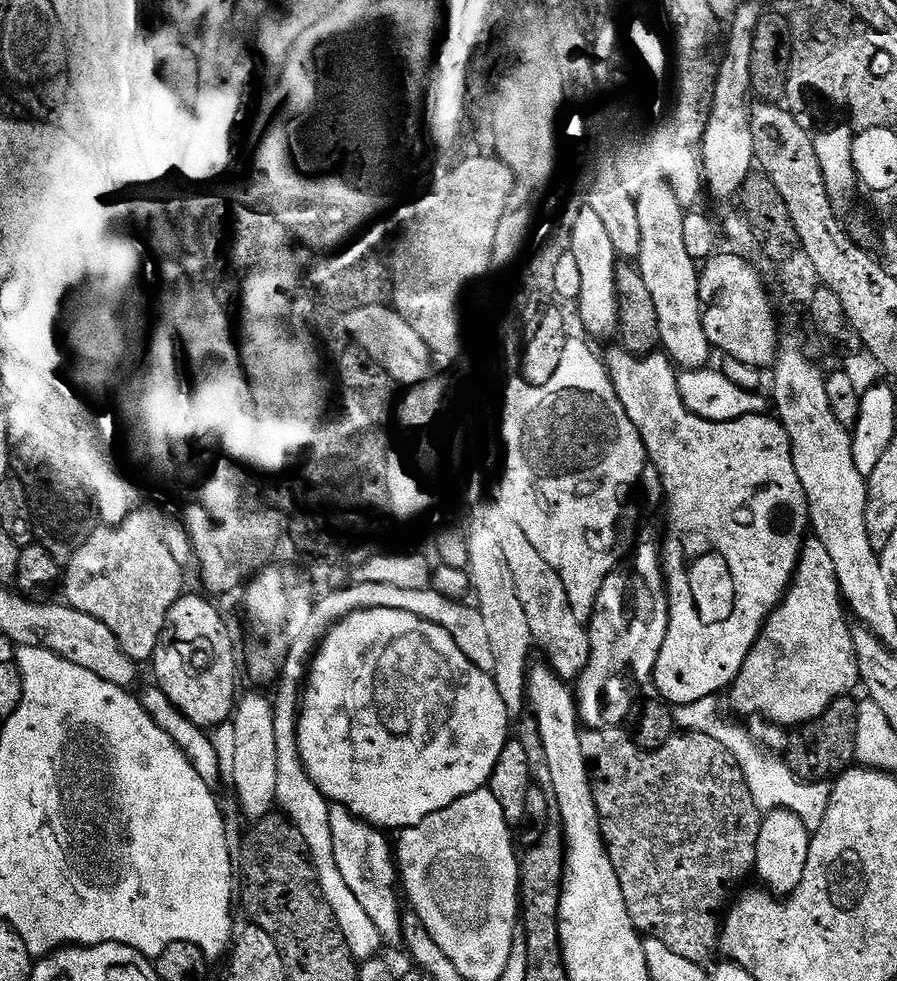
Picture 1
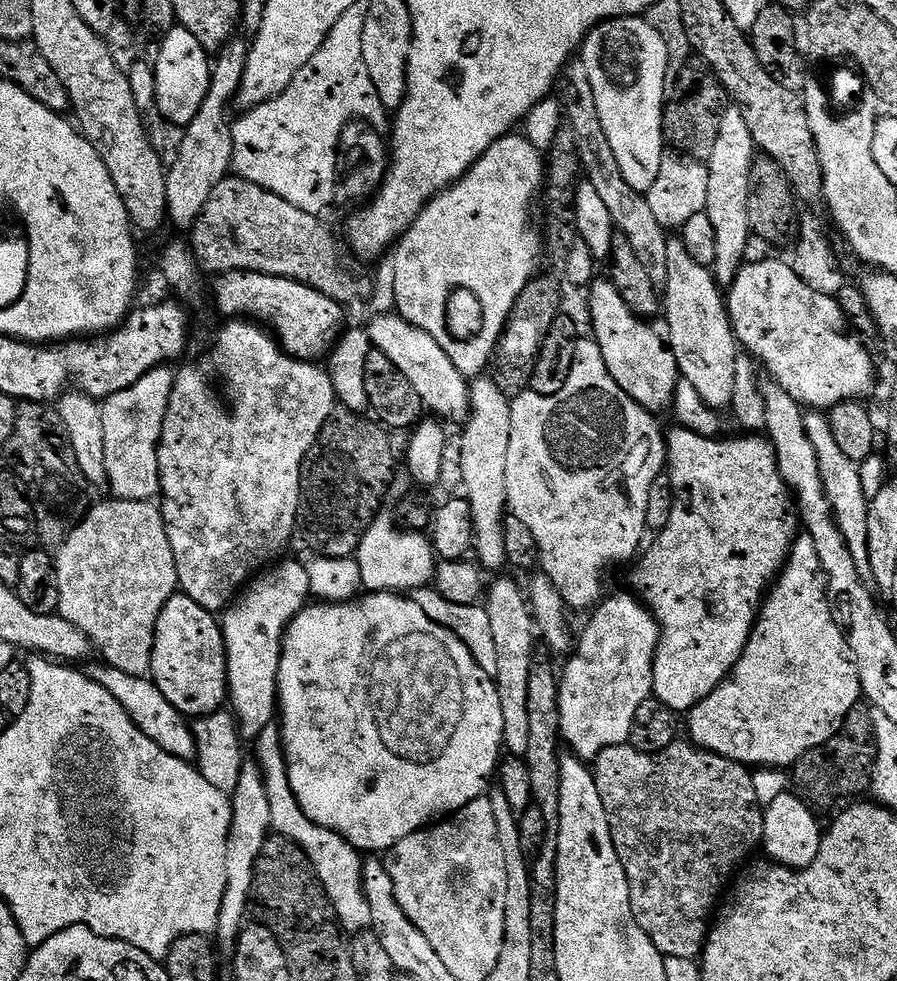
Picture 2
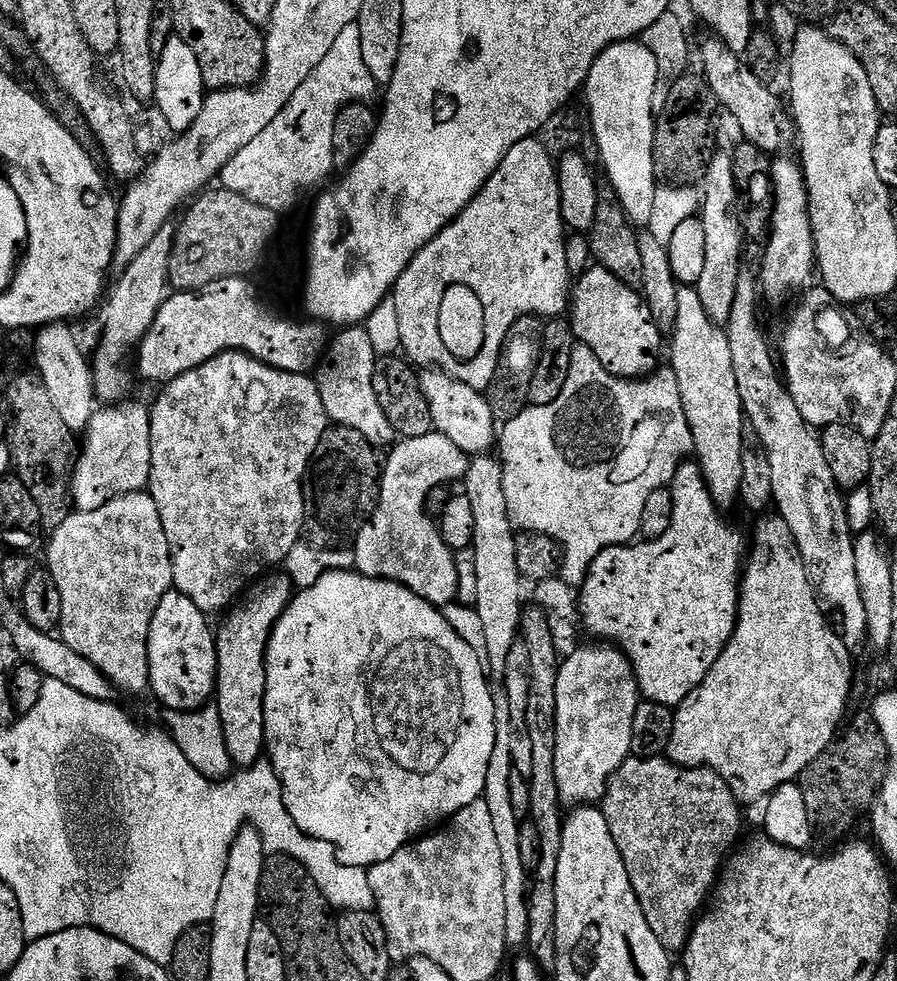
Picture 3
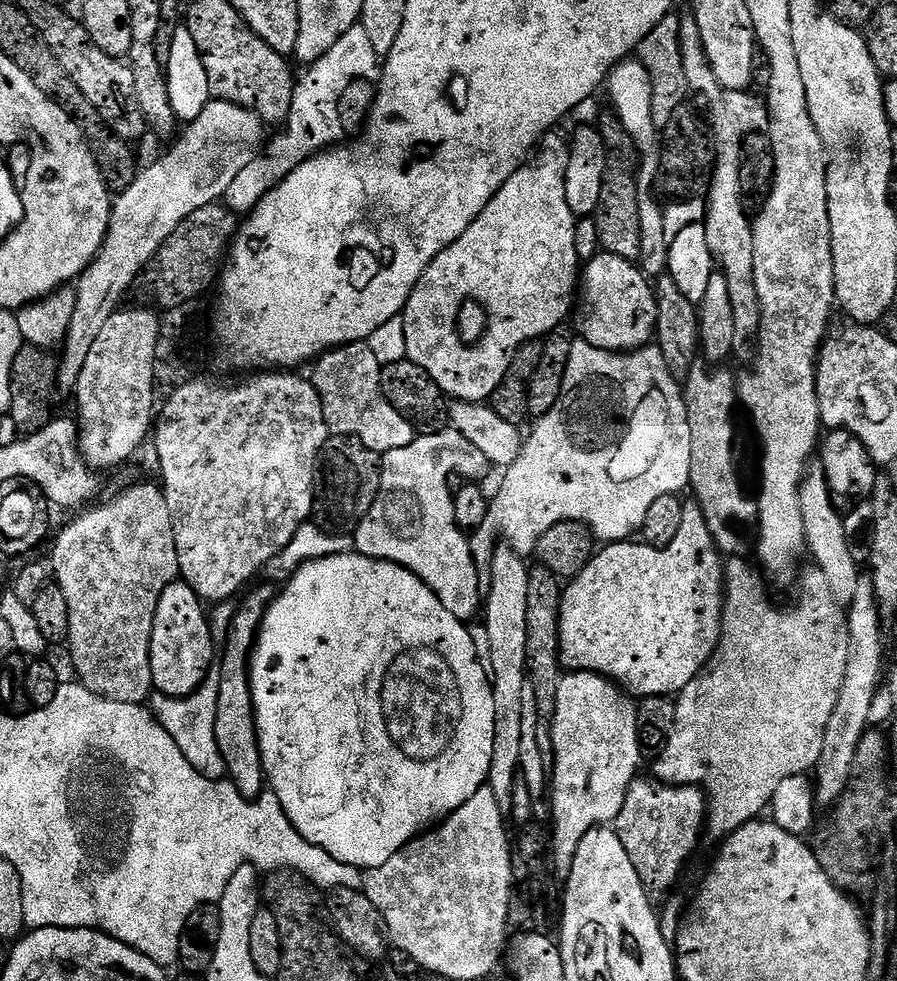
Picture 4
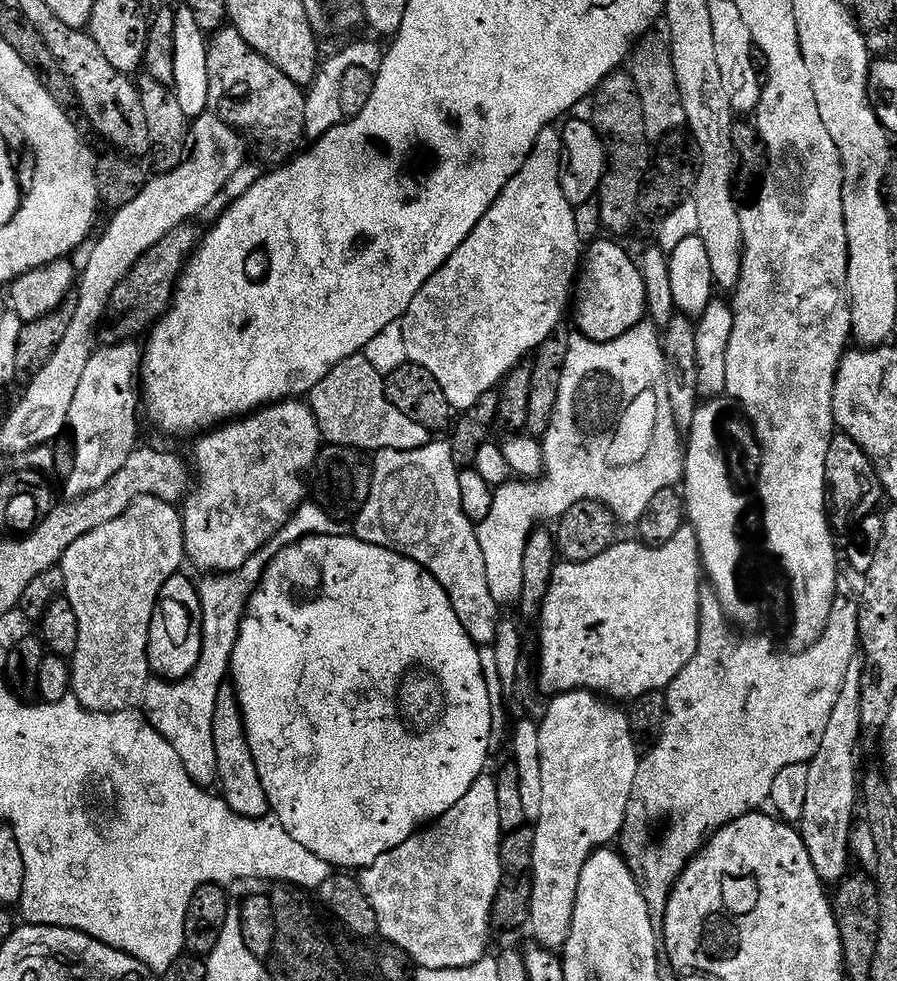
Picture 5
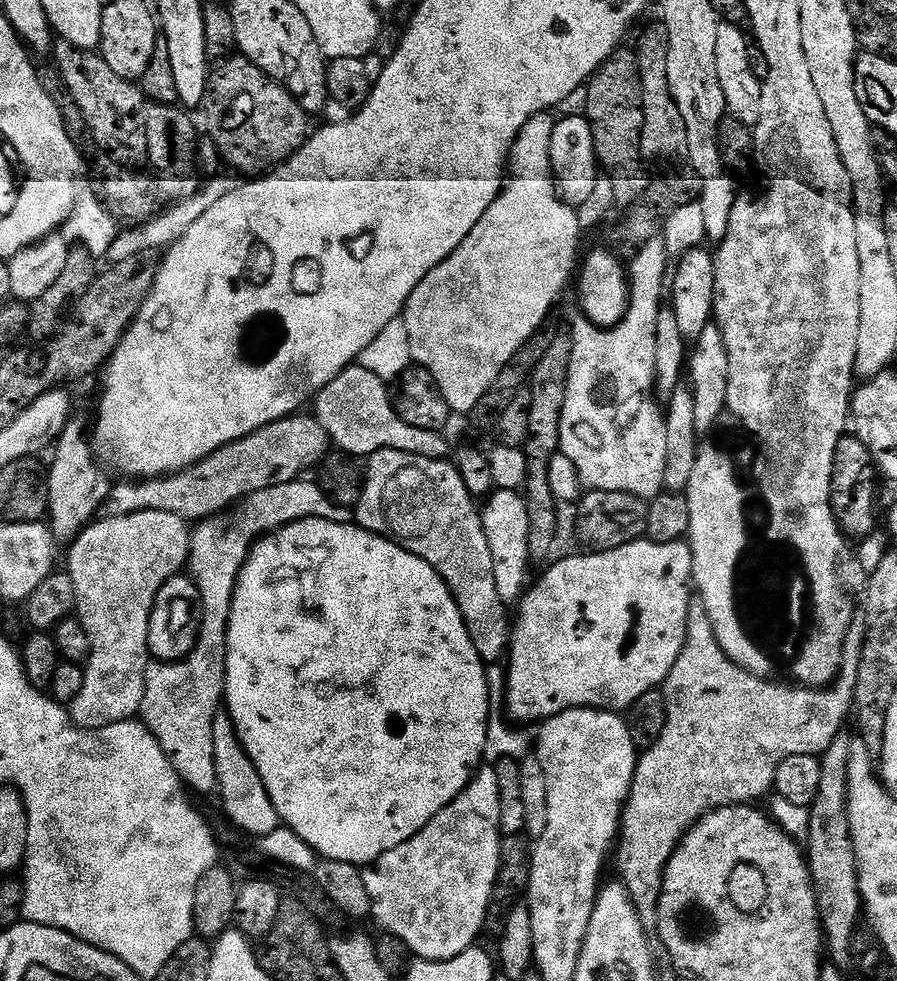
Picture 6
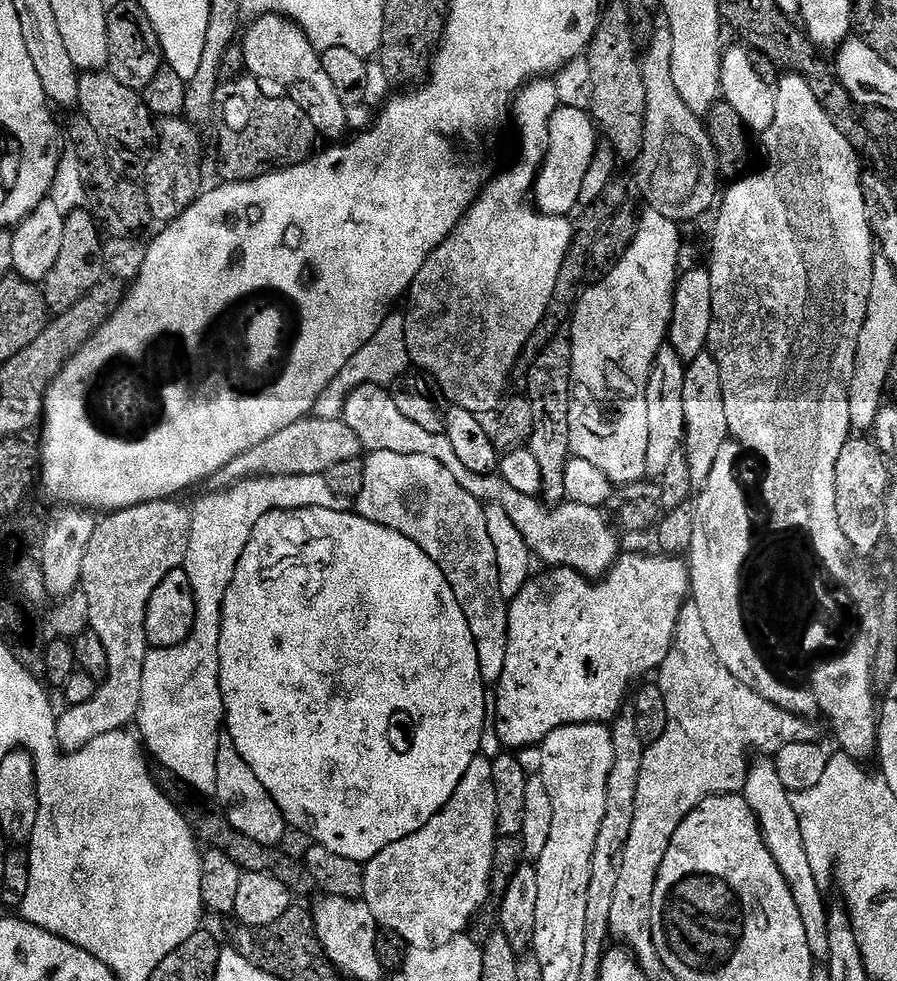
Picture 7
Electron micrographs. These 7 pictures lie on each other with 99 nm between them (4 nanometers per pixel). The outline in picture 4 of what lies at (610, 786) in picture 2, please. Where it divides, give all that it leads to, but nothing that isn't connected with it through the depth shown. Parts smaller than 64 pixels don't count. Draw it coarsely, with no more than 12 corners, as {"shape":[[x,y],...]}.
{"shape":[[637,778],[614,827],[649,893],[680,880],[706,828],[691,784]]}

